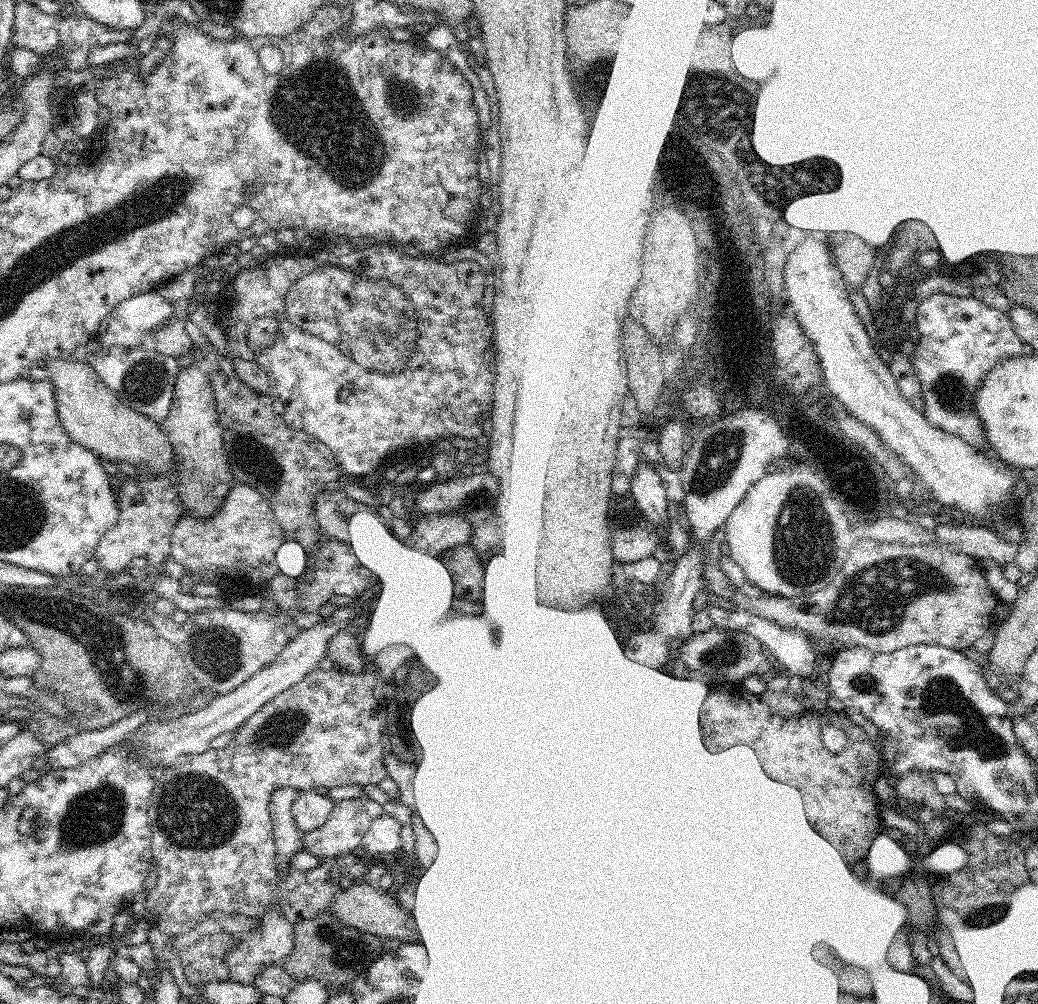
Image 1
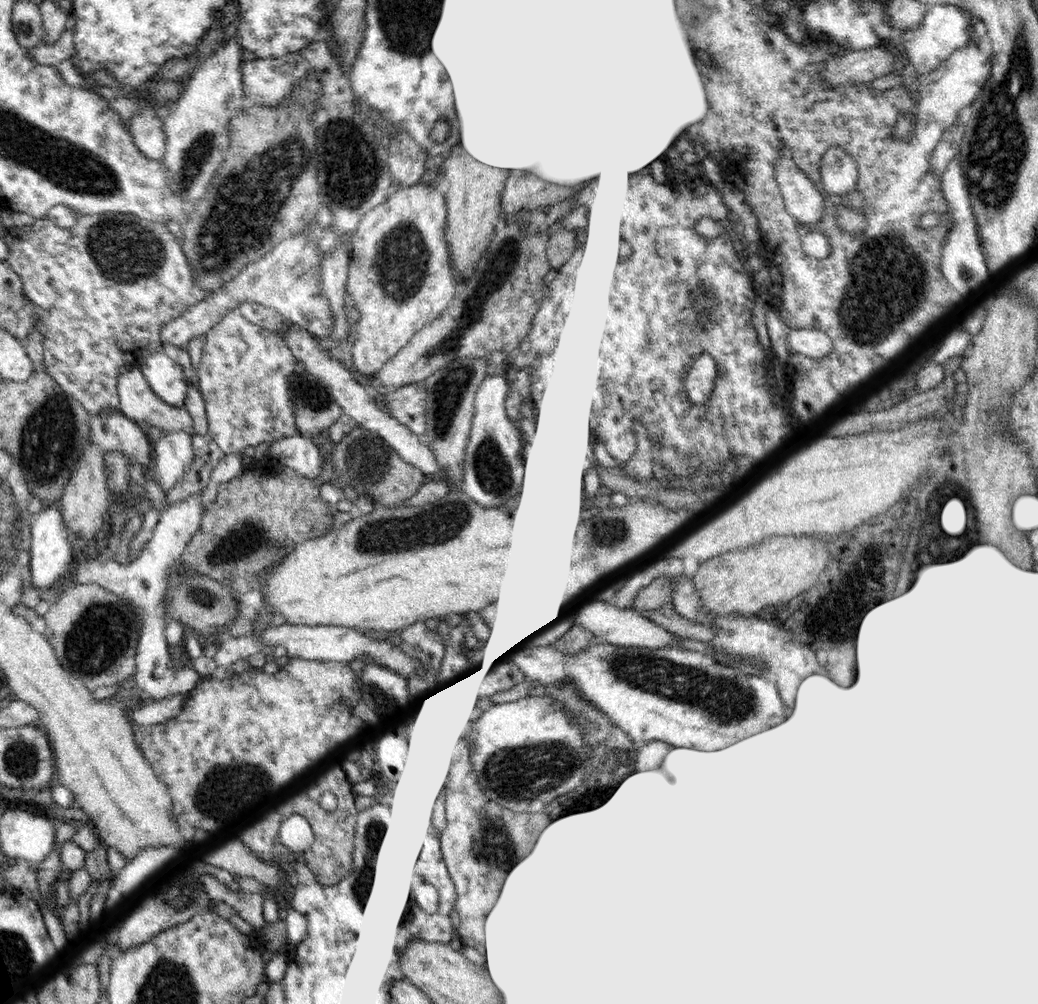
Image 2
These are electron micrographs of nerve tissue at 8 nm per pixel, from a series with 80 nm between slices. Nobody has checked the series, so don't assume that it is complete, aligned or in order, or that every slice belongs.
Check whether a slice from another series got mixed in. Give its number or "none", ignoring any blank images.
none

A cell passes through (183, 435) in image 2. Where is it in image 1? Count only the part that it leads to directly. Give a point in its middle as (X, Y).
(384, 836)

